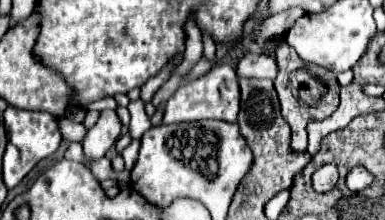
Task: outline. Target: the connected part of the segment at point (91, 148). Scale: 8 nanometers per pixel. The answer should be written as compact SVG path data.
M102 111L98 123L88 131L84 139L84 157L88 161L104 157L106 151L116 143L120 129L122 125L116 117L116 111Z

